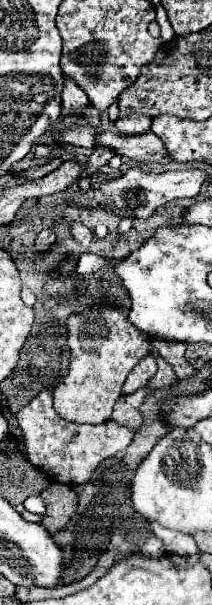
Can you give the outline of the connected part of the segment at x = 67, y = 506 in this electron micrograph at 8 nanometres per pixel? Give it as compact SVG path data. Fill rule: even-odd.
M51 482L49 488L41 494L41 498L47 504L47 512L45 512L43 520L41 520L41 524L45 526L45 530L49 534L55 534L73 516L73 510L77 508L77 496L71 490L71 486L59 484L59 482Z

